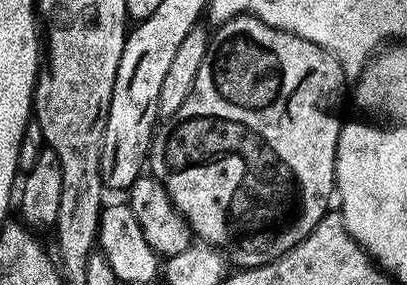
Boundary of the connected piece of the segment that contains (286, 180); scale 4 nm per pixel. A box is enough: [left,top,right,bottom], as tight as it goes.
[148,16,344,269]

